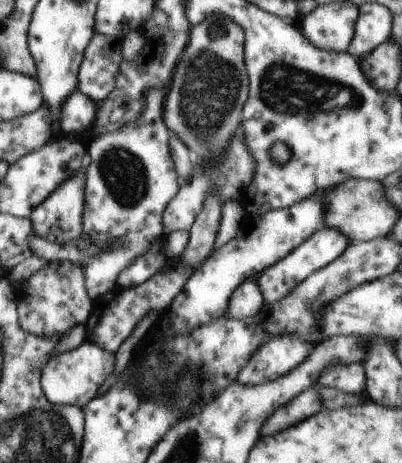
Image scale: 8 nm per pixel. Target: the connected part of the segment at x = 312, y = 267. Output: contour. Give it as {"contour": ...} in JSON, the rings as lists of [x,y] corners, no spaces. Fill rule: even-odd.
{"contour":[[[328,227],[318,229],[310,238],[307,238],[300,246],[292,250],[286,258],[282,258],[270,270],[264,270],[258,276],[258,286],[260,286],[260,292],[264,294],[264,300],[266,302],[278,302],[280,298],[283,299],[313,272],[336,260],[336,257],[340,256],[341,252],[344,252],[348,243],[350,243],[348,237],[337,230],[328,230]]]}

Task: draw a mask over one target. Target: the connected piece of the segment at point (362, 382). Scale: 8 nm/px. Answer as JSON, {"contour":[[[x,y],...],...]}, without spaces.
{"contour":[[[362,364],[335,365],[324,371],[318,379],[318,387],[334,387],[340,392],[348,394],[362,394],[366,392],[366,375]]]}

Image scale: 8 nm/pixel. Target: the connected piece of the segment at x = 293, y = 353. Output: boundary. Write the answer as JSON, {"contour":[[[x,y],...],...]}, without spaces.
{"contour":[[[277,335],[269,339],[259,349],[244,368],[240,384],[264,384],[287,374],[306,360],[313,346],[296,335]]]}

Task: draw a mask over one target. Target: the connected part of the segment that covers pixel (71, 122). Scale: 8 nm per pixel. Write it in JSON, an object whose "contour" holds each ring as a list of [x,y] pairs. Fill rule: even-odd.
{"contour":[[[76,90],[72,94],[72,100],[67,100],[65,104],[68,104],[68,108],[64,108],[64,132],[66,134],[86,132],[96,116],[96,104],[79,90]]]}

